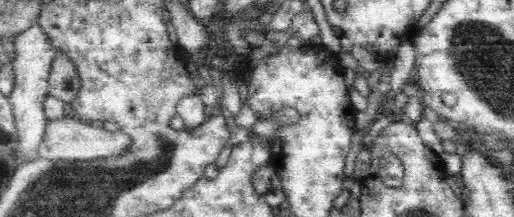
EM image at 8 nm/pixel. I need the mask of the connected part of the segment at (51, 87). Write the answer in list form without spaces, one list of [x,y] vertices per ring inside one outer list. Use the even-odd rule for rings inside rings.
[[[56,55],[51,62],[47,79],[48,92],[69,105],[79,90],[78,75],[74,73],[74,65],[67,62],[66,57]]]

